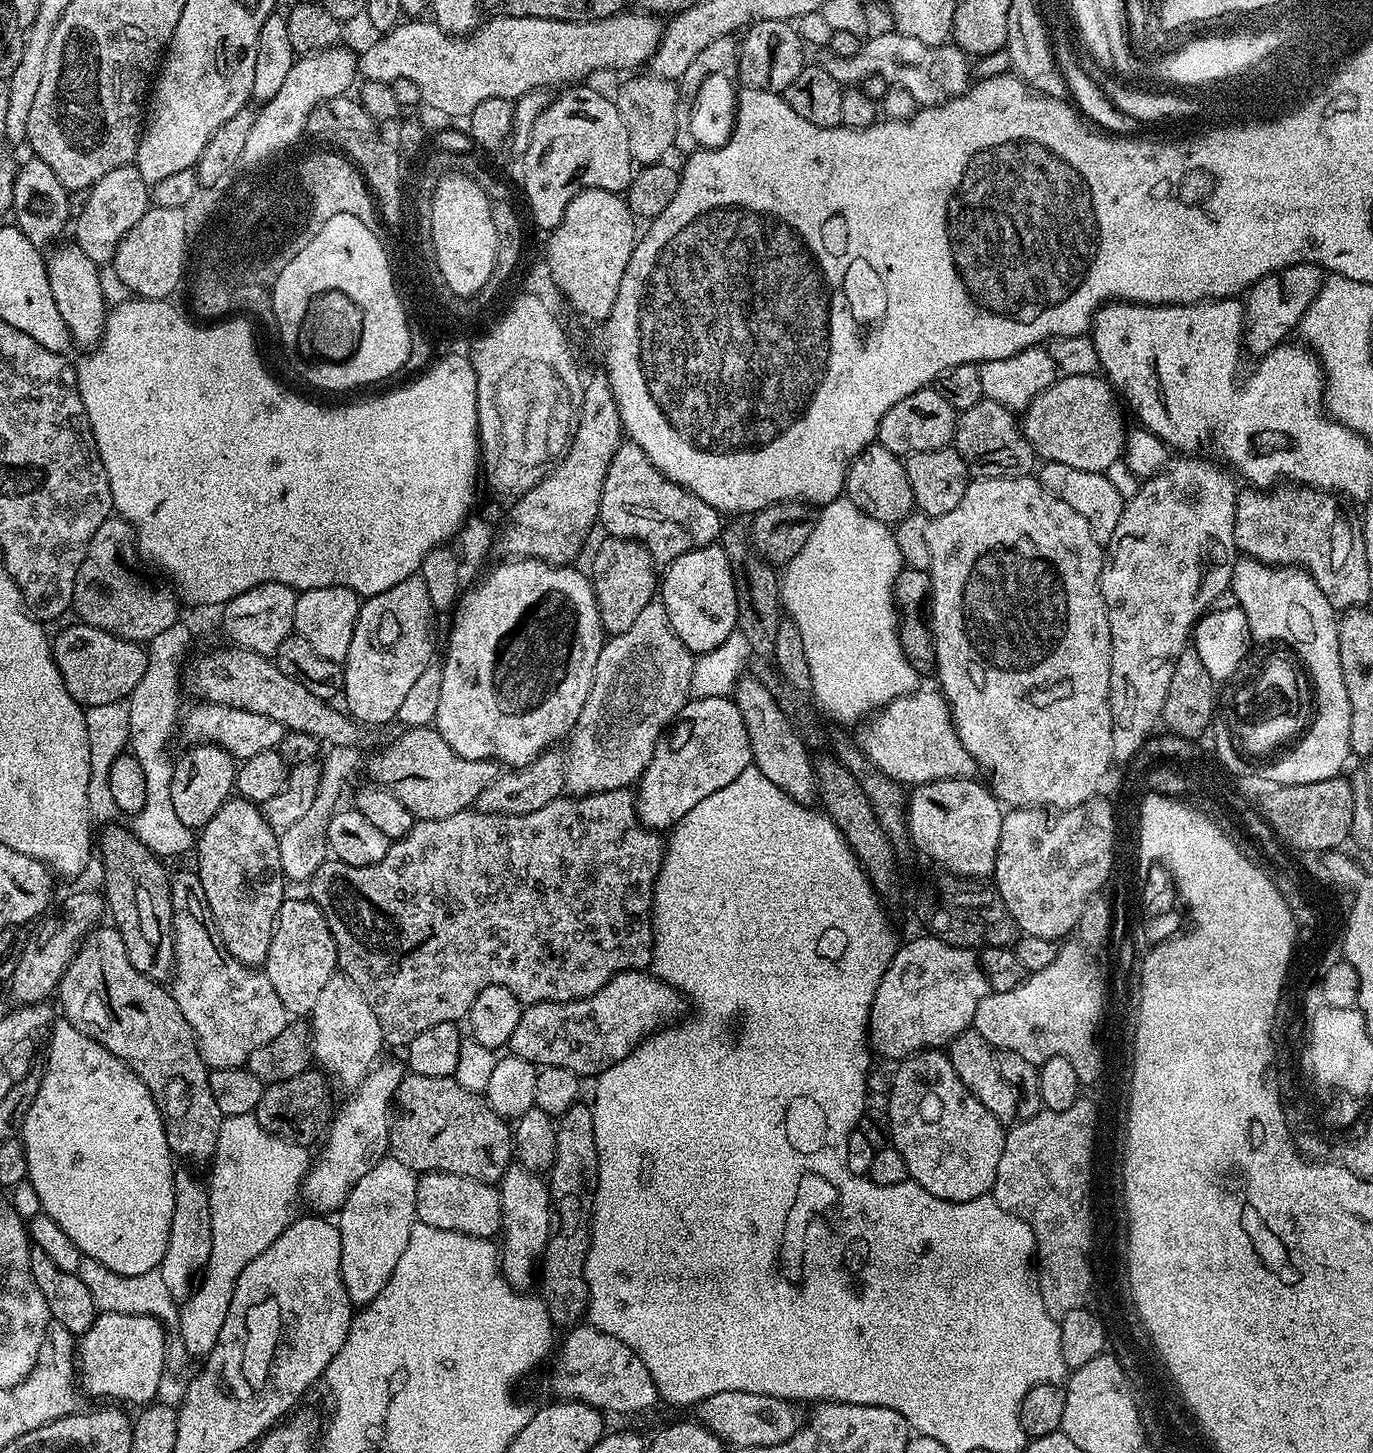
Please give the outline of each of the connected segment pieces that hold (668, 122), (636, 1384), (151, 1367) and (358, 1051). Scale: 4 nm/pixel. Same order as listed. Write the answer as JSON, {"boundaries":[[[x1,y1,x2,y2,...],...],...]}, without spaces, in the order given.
{"boundaries":[[[645,74,628,80,614,93,616,109,626,122,626,134,630,138,630,154,637,165,659,164,676,140,677,85,671,80]],[[587,1322,573,1327,567,1336,568,1341,562,1348,562,1355,566,1358,567,1379,561,1381,563,1387,558,1391,561,1397,580,1400,605,1414,642,1412,652,1403,657,1403,654,1378,650,1378,650,1370,646,1370,642,1358,638,1358,630,1346,618,1342,618,1338,610,1338,610,1334,602,1334,602,1330]],[[100,1312,95,1322,90,1326,90,1330,86,1330,84,1335,78,1340,78,1384,85,1393,88,1392,92,1396,105,1396,105,1401,120,1402,116,1400,125,1400,128,1404,140,1404,139,1406,147,1406,157,1399,156,1396,160,1392,160,1383,164,1380,164,1363,168,1360,168,1340,164,1337,166,1332,165,1325,153,1316,135,1316,134,1314,118,1314,117,1312]],[[346,975,332,976,310,1013,310,1052,315,1063,317,1060,321,1064,317,1065,335,1083,337,1080,342,1087,352,1090,376,1067,381,1059,380,1048,384,1047,382,1026,378,1026,378,1018,374,1018,374,1010,370,1010,362,990]]]}

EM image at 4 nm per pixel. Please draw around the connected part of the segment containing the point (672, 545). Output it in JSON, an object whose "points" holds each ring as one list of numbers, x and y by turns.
{"points":[[621,443,602,485,598,524,607,535,644,544,657,565,667,566,690,550,717,543,722,536,720,520,721,513,702,502,702,498,667,480,646,458,642,446]]}

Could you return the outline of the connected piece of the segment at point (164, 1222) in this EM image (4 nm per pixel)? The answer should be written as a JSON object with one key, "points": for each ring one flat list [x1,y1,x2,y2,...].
{"points":[[57,1019,51,1025,51,1032,52,1037,48,1040,48,1065,40,1076,38,1094,34,1094,34,1102,30,1102,30,1110,26,1110,22,1133,28,1167,27,1180,32,1183,34,1191,42,1201,41,1213,54,1218,54,1222,58,1222,58,1226,62,1226,63,1232,69,1236,70,1242,74,1242,74,1246,78,1246,80,1253,87,1259,97,1260,112,1272,123,1276,137,1276,157,1271,166,1254,166,1242,170,1238,170,1218,174,1218,174,1182,172,1181,174,1157,166,1142,166,1130,158,1106,150,1090,142,1082,142,1078,138,1078,138,1074,134,1074,132,1068,114,1054,110,1054,110,1050,106,1050,101,1044,79,1032,69,1020]]}

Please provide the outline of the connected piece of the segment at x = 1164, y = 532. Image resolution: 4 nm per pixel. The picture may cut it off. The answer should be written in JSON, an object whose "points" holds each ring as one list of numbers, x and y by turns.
{"points":[[1200,458,1176,459,1155,476,1145,479,1137,493,1126,500,1104,569,1100,571,1100,593,1108,607,1112,635,1108,687,1112,758,1120,766,1127,765,1157,731,1166,706,1166,694,1170,690,1170,678,1174,678,1176,659,1184,648,1189,647,1197,621,1229,591,1238,559,1234,538,1238,487,1233,473,1219,463,1196,460]]}

